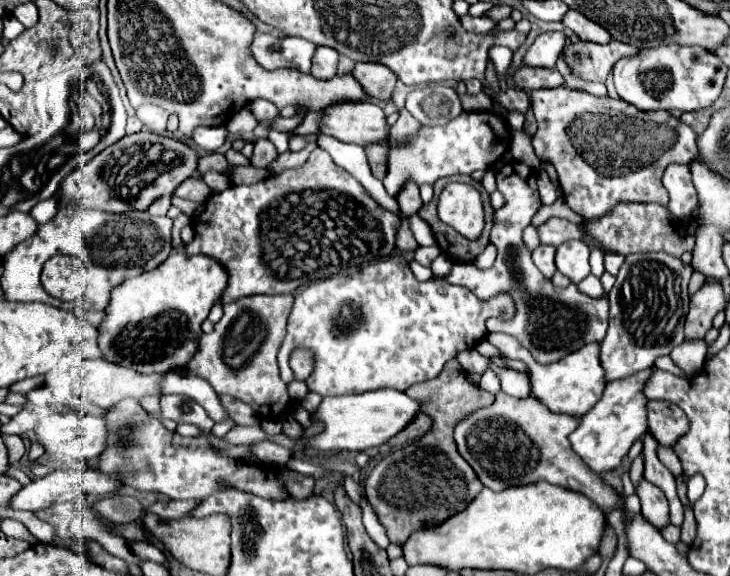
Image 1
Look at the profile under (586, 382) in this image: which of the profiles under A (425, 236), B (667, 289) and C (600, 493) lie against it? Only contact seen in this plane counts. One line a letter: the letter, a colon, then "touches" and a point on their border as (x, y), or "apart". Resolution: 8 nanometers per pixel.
A: apart
B: touches (601, 363)
C: touches (552, 410)

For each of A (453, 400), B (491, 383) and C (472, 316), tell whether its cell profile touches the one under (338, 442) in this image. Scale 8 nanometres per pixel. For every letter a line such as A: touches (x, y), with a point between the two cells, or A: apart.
A: touches (415, 398)
B: apart
C: touches (365, 392)

